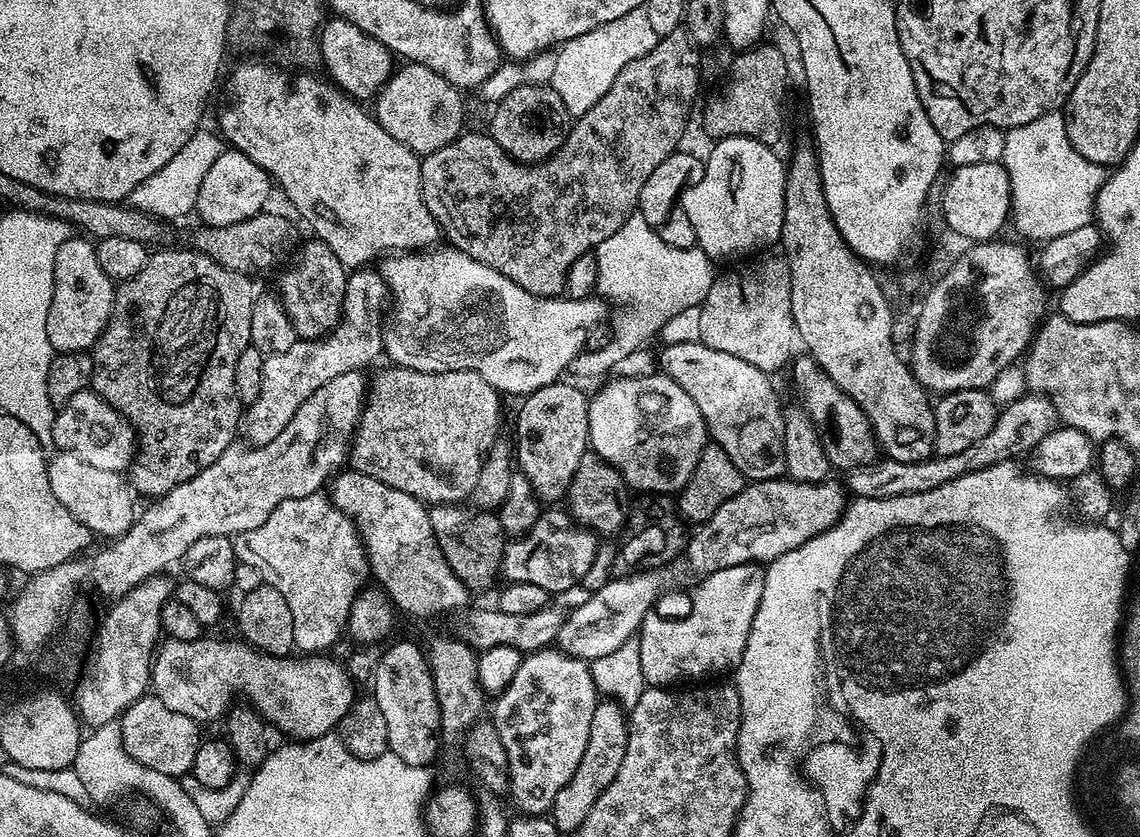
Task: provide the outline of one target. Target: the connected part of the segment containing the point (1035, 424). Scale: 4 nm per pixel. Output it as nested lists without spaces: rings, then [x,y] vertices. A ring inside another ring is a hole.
[[[1025,394],[1018,400],[1005,404],[999,409],[996,422],[986,438],[978,438],[974,446],[966,446],[962,454],[936,456],[918,463],[898,462],[882,458],[873,464],[851,471],[847,476],[847,489],[854,492],[859,499],[885,500],[890,497],[908,496],[910,493],[922,493],[934,490],[954,478],[967,472],[989,468],[992,464],[1008,462],[1015,452],[1029,453],[1042,438],[1056,431],[1058,420],[1050,414],[1050,405],[1045,397],[1039,394]],[[1049,412],[1049,416],[1048,416]]]

